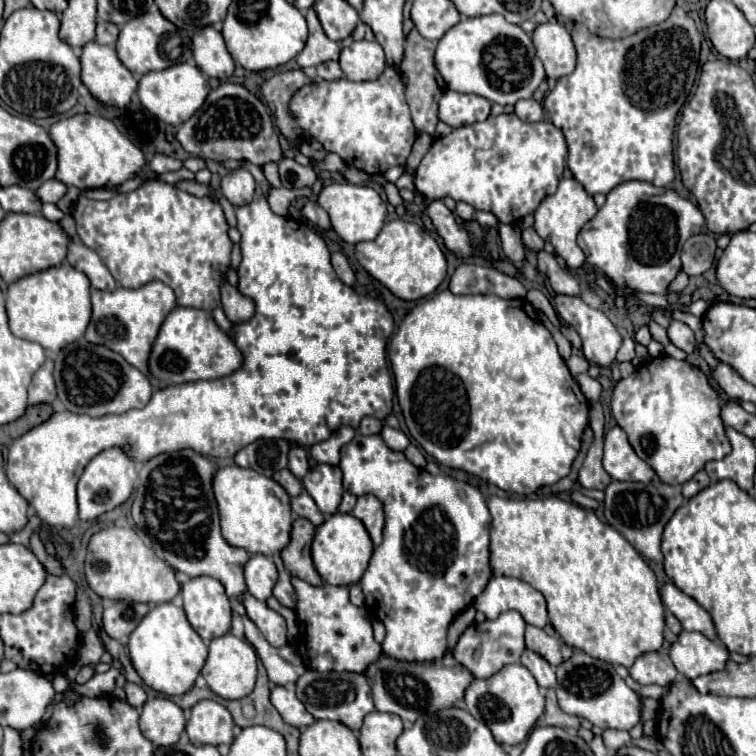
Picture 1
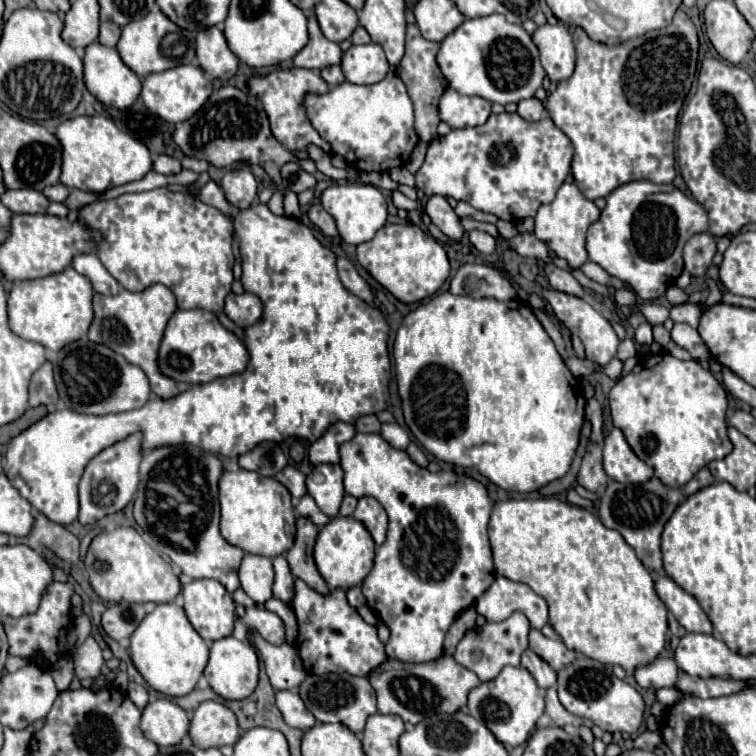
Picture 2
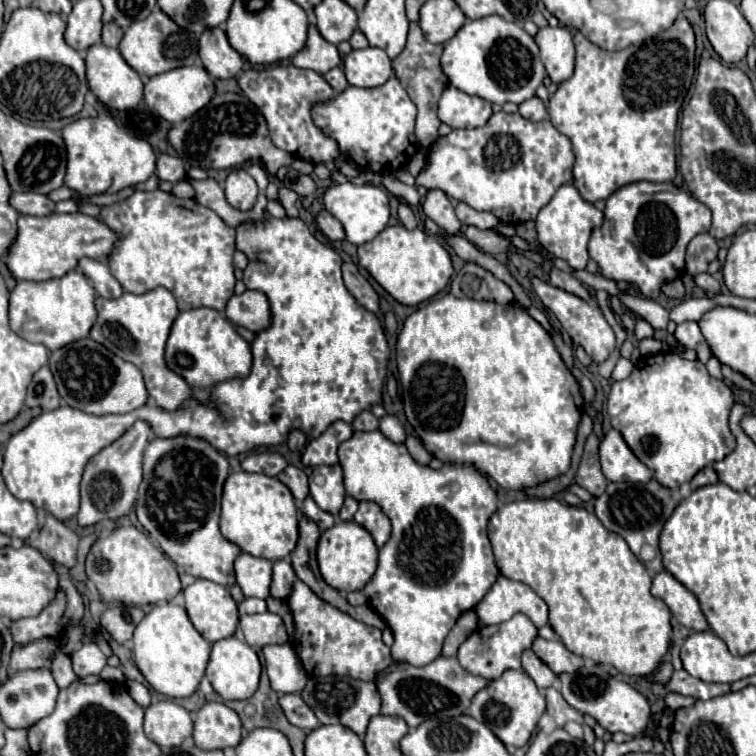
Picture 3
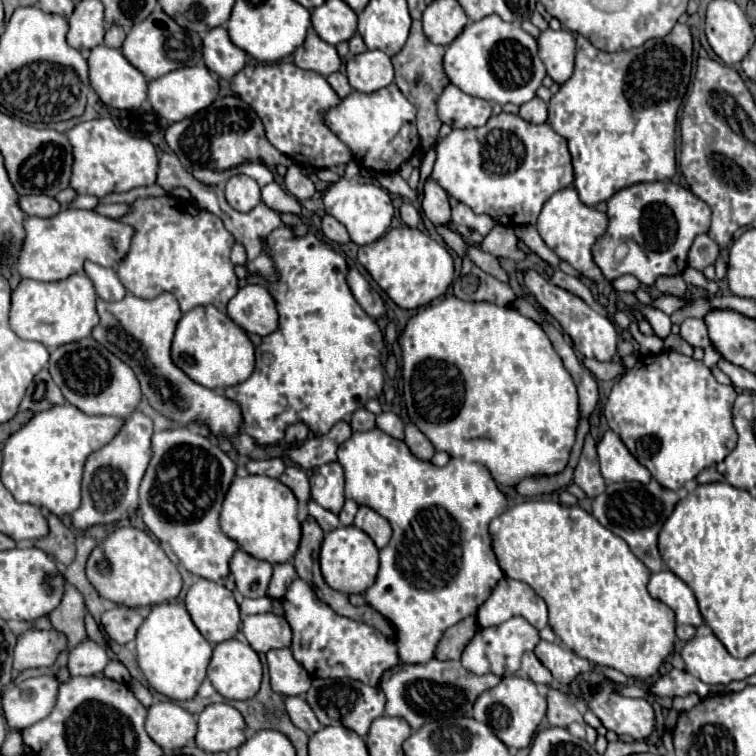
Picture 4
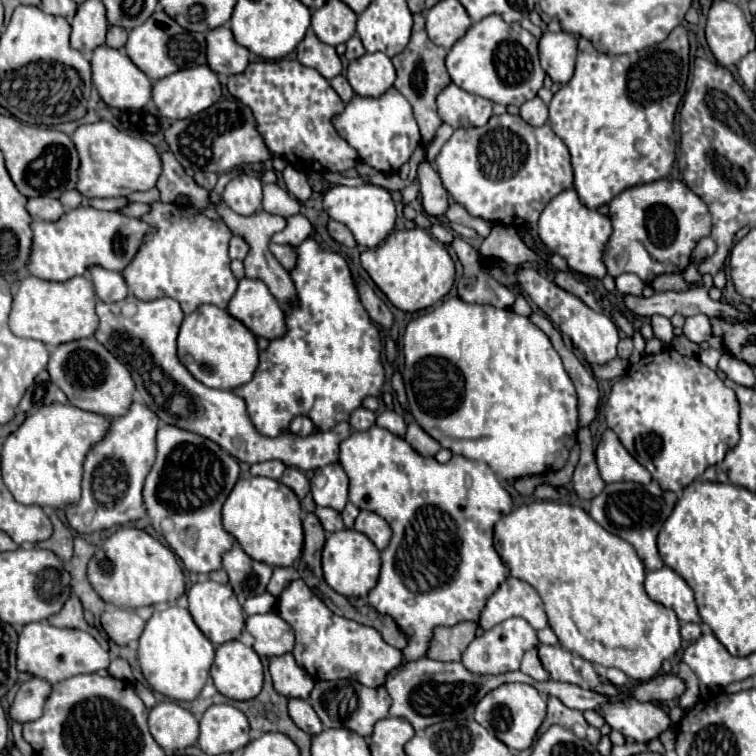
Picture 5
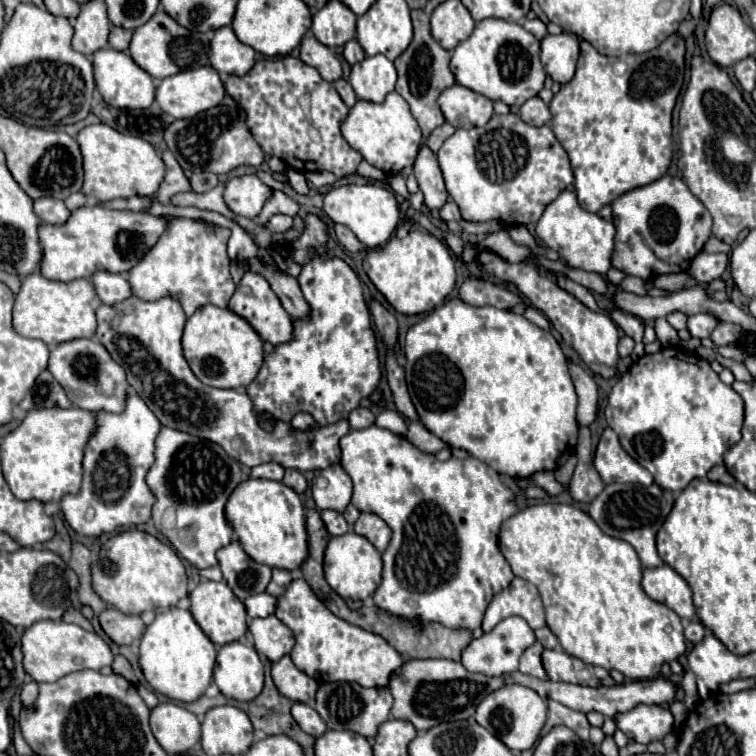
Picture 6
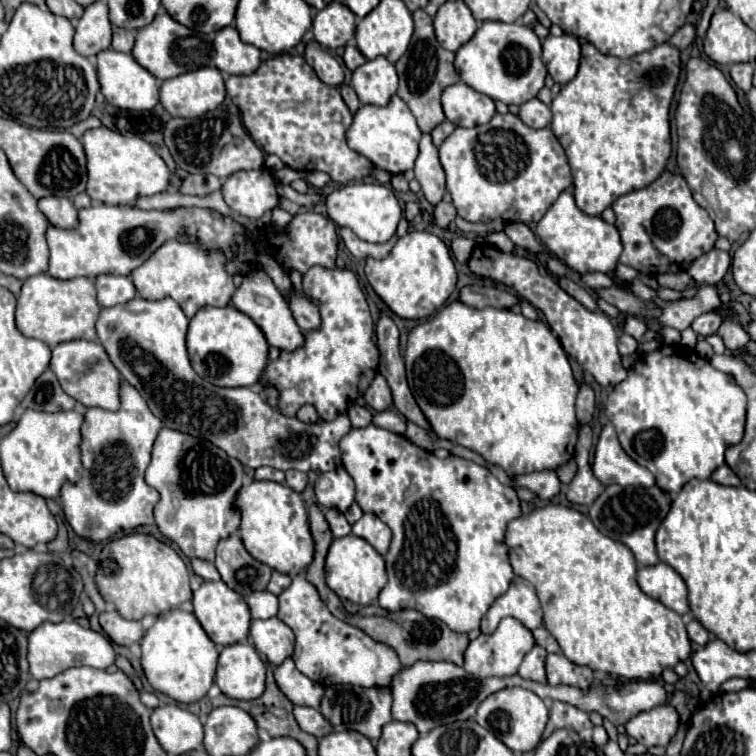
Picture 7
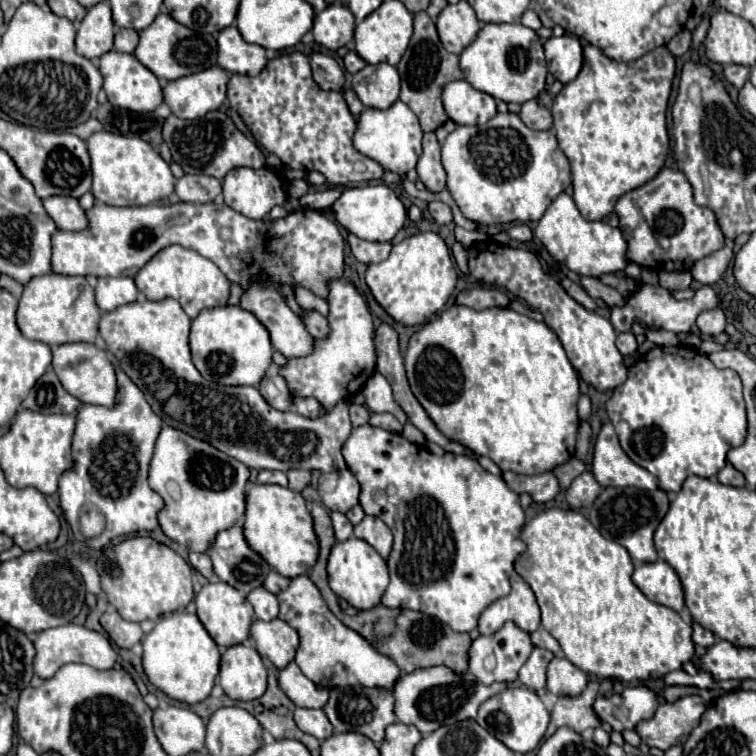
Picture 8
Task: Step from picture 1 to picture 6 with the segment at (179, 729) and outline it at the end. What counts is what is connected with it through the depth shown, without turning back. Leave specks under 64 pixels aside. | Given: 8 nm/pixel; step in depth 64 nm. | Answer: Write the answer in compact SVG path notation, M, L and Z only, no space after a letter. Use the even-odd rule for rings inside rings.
M164 702L158 704L150 714L150 728L158 744L168 754L190 750L200 742L200 722L186 708Z

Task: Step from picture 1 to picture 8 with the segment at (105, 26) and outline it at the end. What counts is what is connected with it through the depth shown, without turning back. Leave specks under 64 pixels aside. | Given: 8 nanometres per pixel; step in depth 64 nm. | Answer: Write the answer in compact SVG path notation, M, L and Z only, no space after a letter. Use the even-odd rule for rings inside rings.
M116 28L114 50L132 54L136 46L138 46L138 32L136 32L136 30L124 30L124 28Z

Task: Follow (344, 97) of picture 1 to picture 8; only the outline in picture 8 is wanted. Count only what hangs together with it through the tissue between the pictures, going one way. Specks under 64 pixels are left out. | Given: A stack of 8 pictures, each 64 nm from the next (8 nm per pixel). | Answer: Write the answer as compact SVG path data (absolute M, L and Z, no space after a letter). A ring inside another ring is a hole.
M396 100L386 110L364 108L360 118L356 120L356 132L352 136L352 144L364 156L376 160L384 170L406 176L406 172L416 166L422 154L422 130L416 114L404 102Z

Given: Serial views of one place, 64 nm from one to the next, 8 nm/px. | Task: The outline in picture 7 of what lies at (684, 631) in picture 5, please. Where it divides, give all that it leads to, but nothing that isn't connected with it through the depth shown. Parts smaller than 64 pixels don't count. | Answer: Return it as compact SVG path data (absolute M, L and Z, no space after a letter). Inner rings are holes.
M692 620L692 622L686 626L686 632L688 632L688 638L690 638L694 644L704 646L704 644L708 642L708 632L706 632L706 628L704 628L698 620Z

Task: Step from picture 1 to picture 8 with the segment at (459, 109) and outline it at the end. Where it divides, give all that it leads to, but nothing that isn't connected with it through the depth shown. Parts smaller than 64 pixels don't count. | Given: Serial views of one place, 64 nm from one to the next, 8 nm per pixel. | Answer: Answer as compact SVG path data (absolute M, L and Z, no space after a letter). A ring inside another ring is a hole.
M454 80L444 86L442 104L450 120L466 126L484 124L496 114L494 98L472 88L466 80Z

